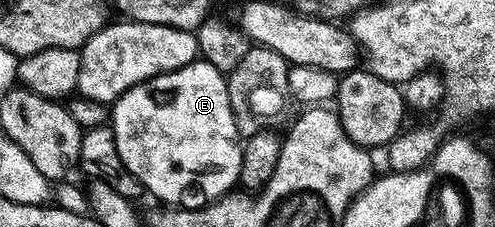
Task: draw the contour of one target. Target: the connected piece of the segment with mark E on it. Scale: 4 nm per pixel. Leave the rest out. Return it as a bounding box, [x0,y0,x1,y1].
[112,60,242,204]

